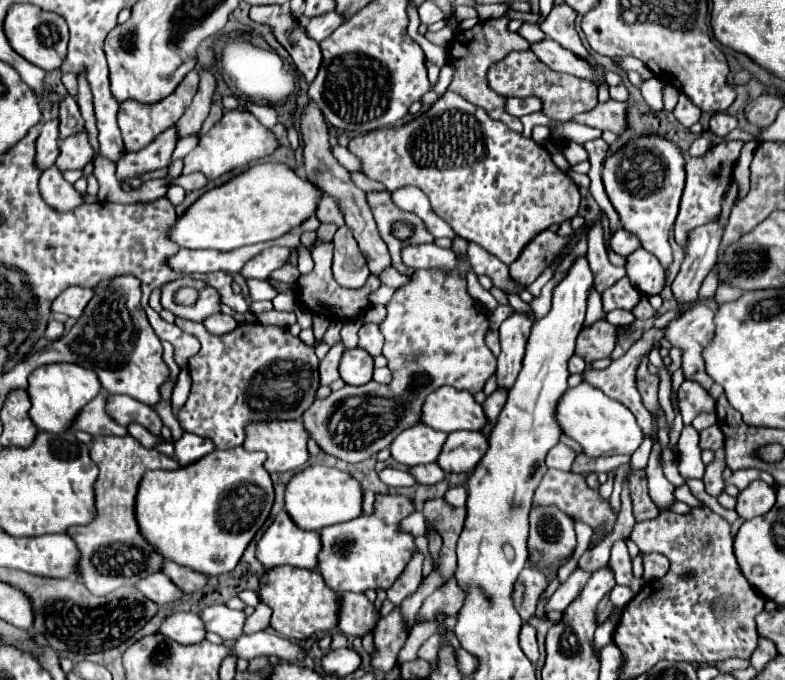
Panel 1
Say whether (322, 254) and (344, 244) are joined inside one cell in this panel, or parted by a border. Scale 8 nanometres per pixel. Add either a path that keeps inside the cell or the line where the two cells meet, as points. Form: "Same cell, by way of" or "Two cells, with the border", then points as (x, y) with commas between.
Two cells, with the border (332, 242), (334, 243), (332, 272), (334, 278), (342, 287), (362, 289), (370, 276)

